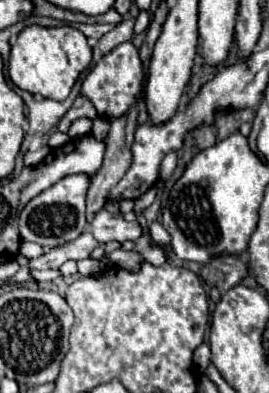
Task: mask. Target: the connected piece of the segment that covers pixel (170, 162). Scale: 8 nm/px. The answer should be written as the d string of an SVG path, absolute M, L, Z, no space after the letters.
M168 153L168 155L164 157L162 165L160 165L160 179L162 179L162 181L170 179L174 167L176 167L176 153Z

